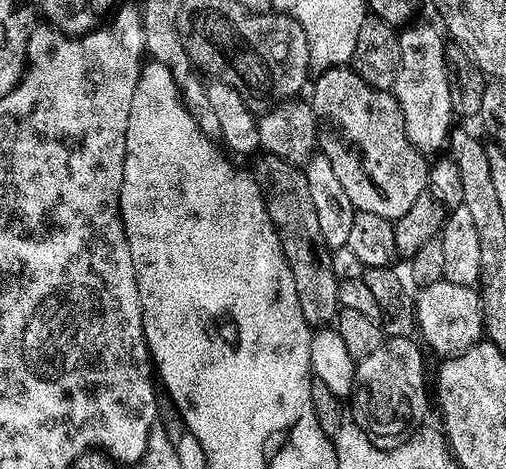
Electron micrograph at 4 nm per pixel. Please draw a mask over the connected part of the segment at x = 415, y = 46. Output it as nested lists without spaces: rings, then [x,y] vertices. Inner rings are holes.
[[[408,27],[401,36],[401,69],[393,83],[405,119],[405,129],[411,142],[423,154],[437,154],[446,147],[451,135],[449,123],[455,120],[451,106],[451,90],[447,90],[445,73],[445,45],[442,33],[433,28]]]

